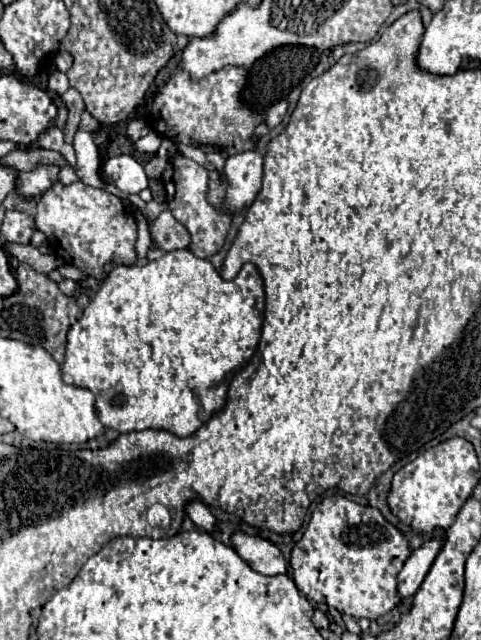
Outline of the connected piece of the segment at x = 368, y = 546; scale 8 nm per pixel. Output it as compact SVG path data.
M344 496L324 498L304 530L304 536L292 546L290 574L298 590L318 602L350 614L356 620L366 616L376 620L400 604L396 596L396 576L410 556L408 544L398 528L394 528L380 510L360 506Z

